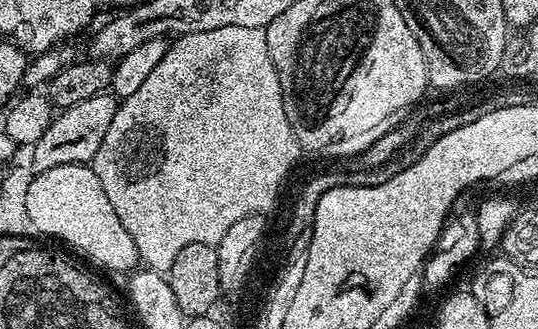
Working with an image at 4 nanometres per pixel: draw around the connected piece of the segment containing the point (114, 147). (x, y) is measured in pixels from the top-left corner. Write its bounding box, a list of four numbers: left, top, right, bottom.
[92,28,302,272]

